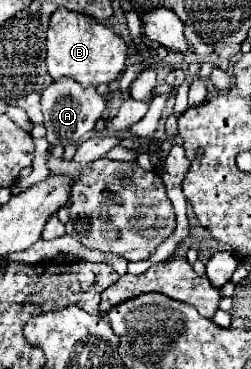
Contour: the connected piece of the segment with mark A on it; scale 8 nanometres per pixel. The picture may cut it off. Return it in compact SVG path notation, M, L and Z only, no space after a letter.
M62 77L54 83L50 83L42 91L42 113L44 113L44 127L46 127L46 139L50 145L72 145L84 139L88 135L96 121L102 117L102 111L106 107L106 101L96 93L94 87L82 87L78 81Z

